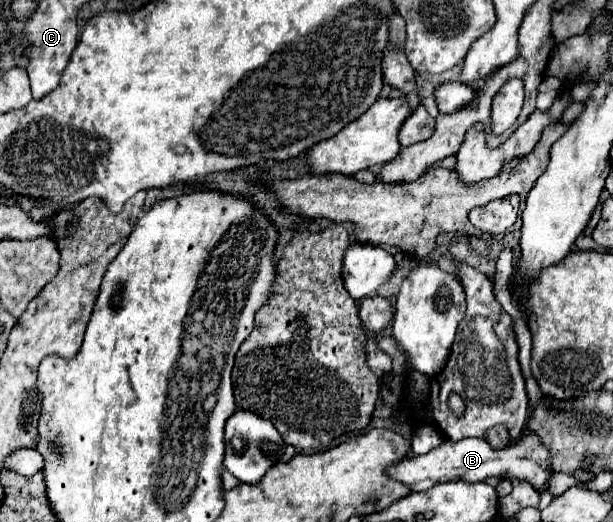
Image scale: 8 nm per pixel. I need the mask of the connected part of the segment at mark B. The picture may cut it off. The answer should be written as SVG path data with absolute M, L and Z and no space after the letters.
M524 430L518 444L512 444L510 448L502 448L502 450L494 450L482 438L466 438L460 442L446 440L444 444L440 444L428 454L402 460L398 466L390 468L390 476L398 482L404 482L414 492L424 492L436 484L458 482L458 480L468 484L478 484L478 482L486 482L486 478L490 476L528 482L534 490L540 492L550 482L550 476L554 474L550 464L552 464L552 456L550 456L550 450L542 446L542 438L536 432Z

